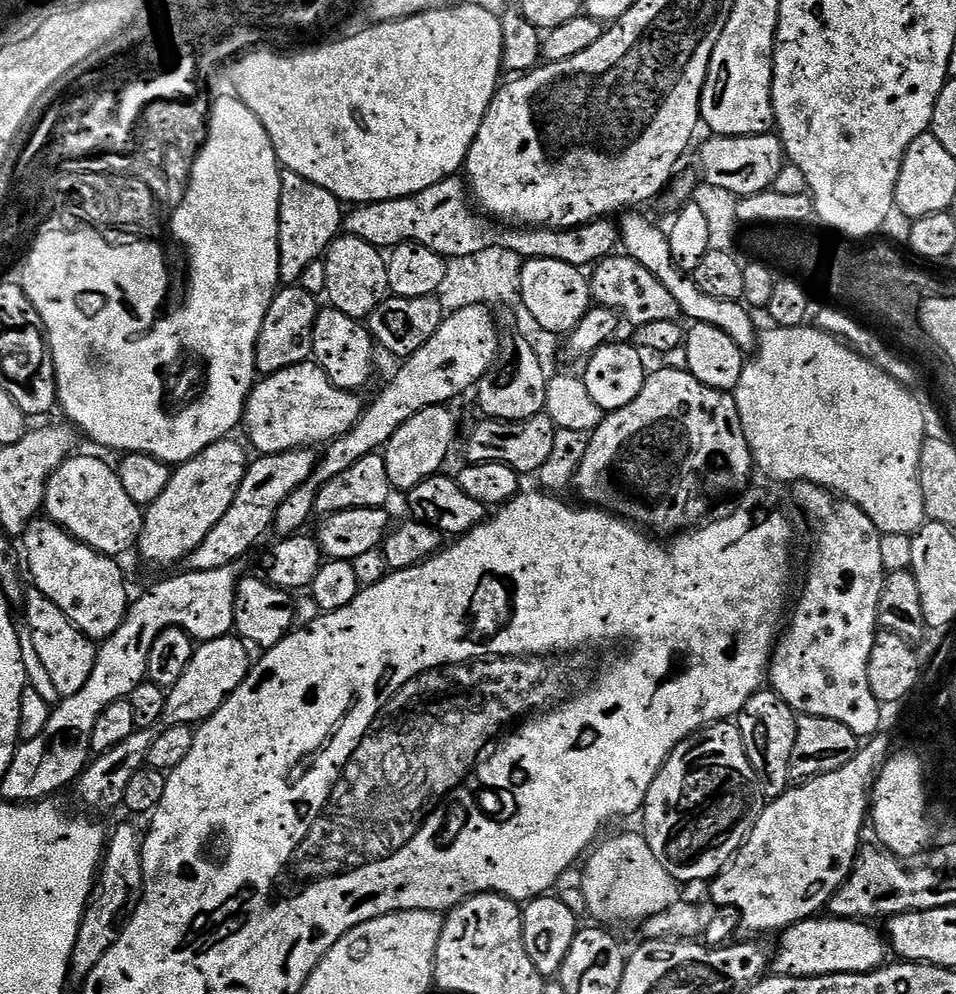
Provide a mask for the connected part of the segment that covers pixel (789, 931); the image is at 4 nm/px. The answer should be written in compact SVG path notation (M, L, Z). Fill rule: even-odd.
M820 919L803 920L802 922L793 924L790 928L783 929L782 935L779 937L779 939L781 938L780 945L776 948L775 975L829 976L835 972L873 972L874 969L881 967L885 963L885 941L882 939L881 933L879 936L874 929L867 928L869 926L867 923L861 922L859 919Z

